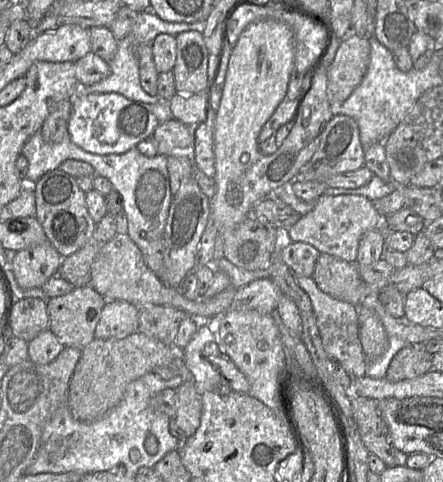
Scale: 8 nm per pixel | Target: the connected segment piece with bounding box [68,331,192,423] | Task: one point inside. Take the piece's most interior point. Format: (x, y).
(106, 367)

